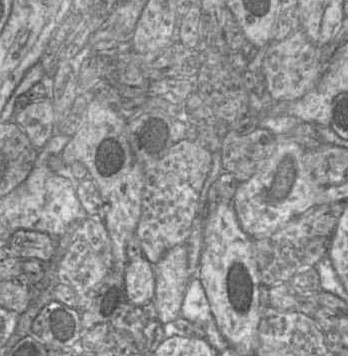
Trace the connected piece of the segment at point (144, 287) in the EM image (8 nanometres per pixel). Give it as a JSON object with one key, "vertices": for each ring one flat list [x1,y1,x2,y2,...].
{"vertices":[[143,255,127,263,124,279,129,303,143,306,153,300,155,294,154,265]]}

